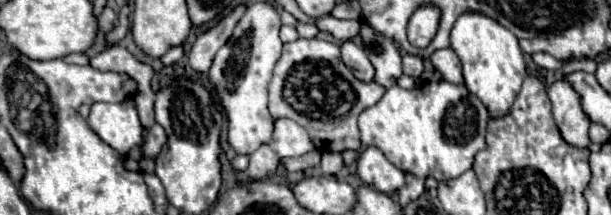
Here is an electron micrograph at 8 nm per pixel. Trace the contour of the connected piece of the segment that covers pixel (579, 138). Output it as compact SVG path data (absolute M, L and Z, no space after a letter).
M562 78L548 88L548 96L552 102L554 120L562 132L562 138L572 146L586 148L590 144L590 138L588 138L590 118L582 110L580 94L572 88L570 82Z

